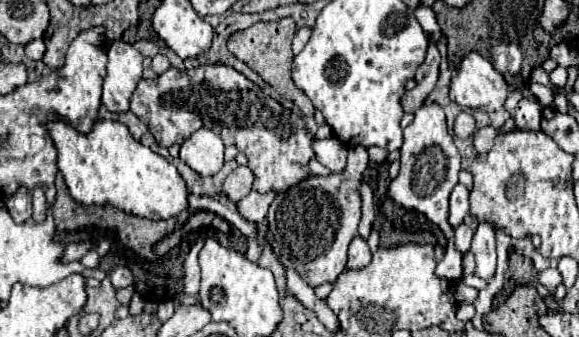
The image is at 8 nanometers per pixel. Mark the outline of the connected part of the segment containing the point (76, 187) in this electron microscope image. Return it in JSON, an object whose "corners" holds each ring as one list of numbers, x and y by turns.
{"corners":[[61,120,47,122,45,128,57,148,57,168,63,174,65,184,67,184,73,200,77,200,79,204,87,204,87,206,111,204,123,212,151,218,151,220,165,220,165,218,171,218,187,208,187,186,185,186,185,180,179,176,177,168,167,158,155,154,151,148,137,142,129,134,129,130,123,122,95,120,93,128,87,134,75,130,69,124,63,124]]}

